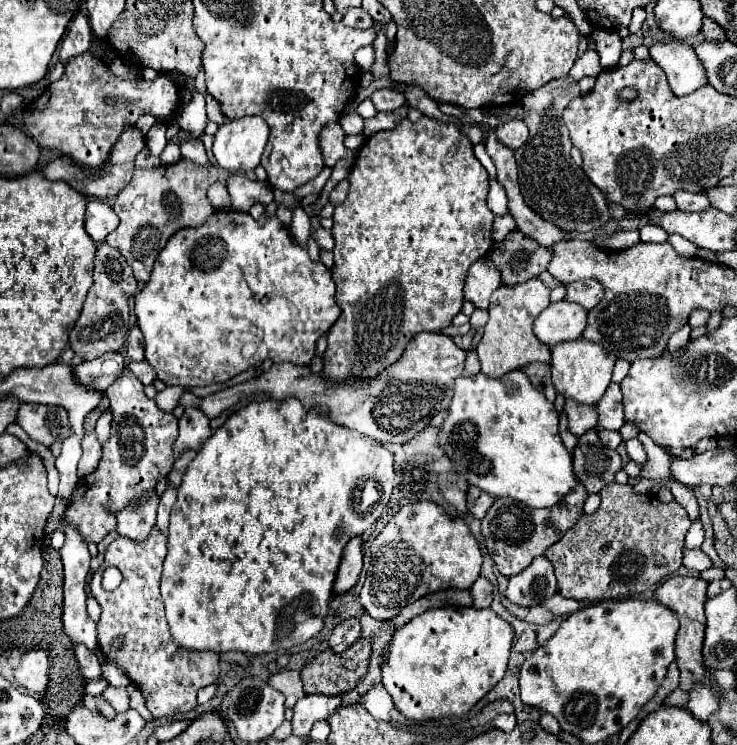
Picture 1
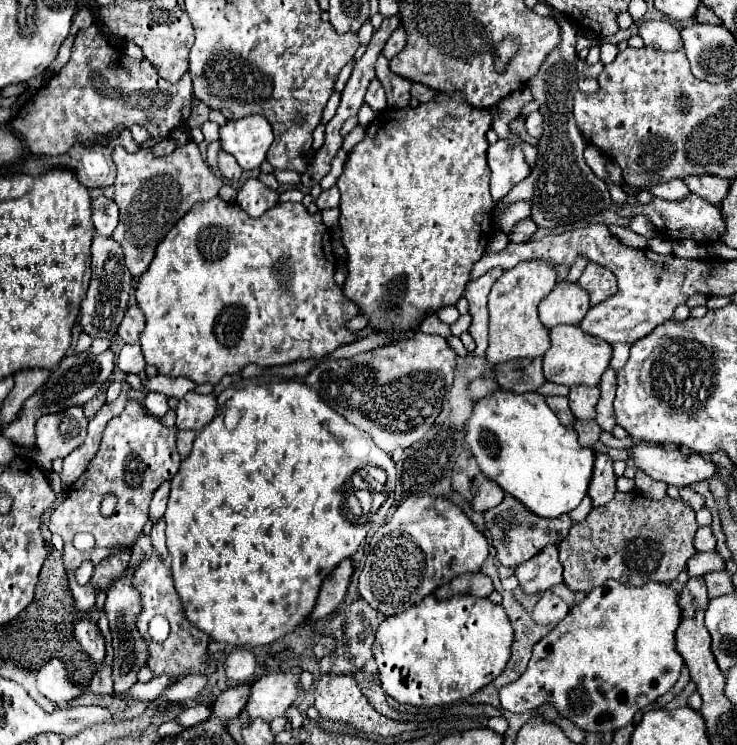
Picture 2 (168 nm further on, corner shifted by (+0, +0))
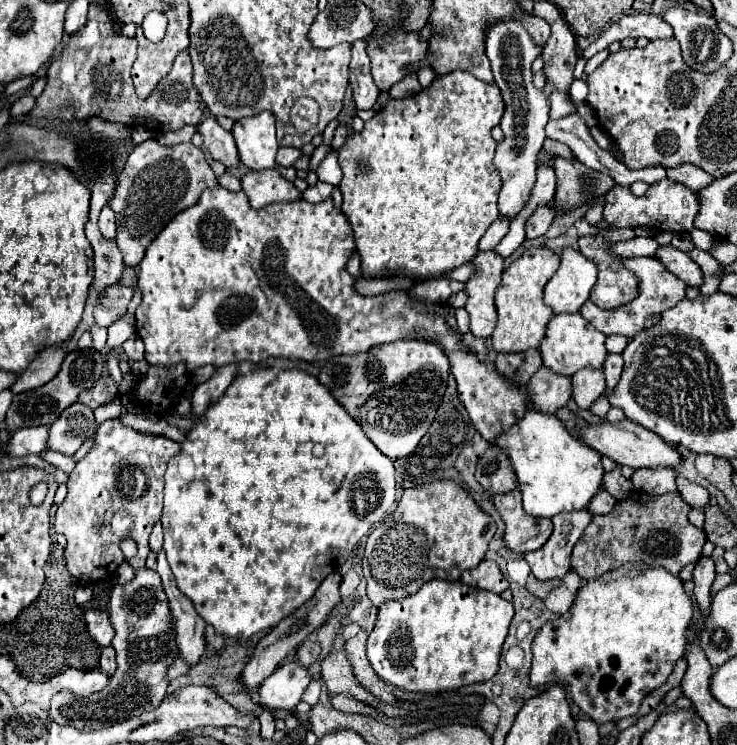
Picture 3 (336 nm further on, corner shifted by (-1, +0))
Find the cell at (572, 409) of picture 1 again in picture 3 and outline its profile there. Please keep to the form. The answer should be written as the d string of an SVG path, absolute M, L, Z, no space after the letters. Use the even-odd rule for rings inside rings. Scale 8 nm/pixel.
M585 368L573 376L573 400L577 402L579 410L589 410L603 390L605 390L603 370Z

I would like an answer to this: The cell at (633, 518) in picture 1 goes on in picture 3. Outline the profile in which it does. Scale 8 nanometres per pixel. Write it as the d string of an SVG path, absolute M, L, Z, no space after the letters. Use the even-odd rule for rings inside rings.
M633 492L627 500L617 502L609 514L591 518L573 548L571 570L579 574L581 580L593 580L627 562L641 562L649 568L661 566L677 576L687 564L701 558L701 548L705 544L705 534L689 522L689 512L691 506L679 492L661 496Z

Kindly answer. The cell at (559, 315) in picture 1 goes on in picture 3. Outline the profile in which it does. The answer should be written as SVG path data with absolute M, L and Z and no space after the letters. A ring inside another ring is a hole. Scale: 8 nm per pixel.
M565 248L561 254L561 266L547 282L543 302L553 314L579 312L589 300L589 294L597 280L597 268L581 252Z

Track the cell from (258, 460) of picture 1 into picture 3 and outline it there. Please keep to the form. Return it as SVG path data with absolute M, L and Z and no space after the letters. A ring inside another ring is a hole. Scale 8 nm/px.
M261 368L237 376L225 394L201 416L199 424L189 430L181 452L169 460L165 472L165 508L163 508L163 528L165 528L165 552L169 566L175 574L179 590L193 602L197 614L215 628L217 634L235 640L247 640L257 632L267 632L275 628L283 618L287 618L295 608L303 606L327 574L335 572L355 550L359 540L371 530L375 522L381 522L395 504L395 466L393 462L377 450L377 446L365 436L361 426L345 412L343 406L335 402L331 392L323 388L317 378L301 370L273 370Z

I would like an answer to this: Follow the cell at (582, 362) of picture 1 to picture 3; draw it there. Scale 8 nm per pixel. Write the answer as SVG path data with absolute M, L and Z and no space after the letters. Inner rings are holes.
M563 314L553 316L553 320L547 324L547 334L543 338L543 344L539 346L543 364L561 376L573 376L575 372L583 368L603 368L607 350L605 350L605 334L595 330L581 314Z

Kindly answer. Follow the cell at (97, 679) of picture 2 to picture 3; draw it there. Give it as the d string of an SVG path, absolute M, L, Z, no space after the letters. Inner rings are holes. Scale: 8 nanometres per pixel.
M111 646L103 648L99 668L101 668L101 672L103 672L103 674L107 674L107 676L111 676L111 674L115 672L115 668L117 668L117 664L115 664L115 650L113 650Z

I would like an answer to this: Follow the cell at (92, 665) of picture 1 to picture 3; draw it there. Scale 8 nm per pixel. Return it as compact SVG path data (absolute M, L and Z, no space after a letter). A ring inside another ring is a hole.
M87 610L87 612L83 612L83 618L85 618L85 630L87 630L89 638L95 640L95 644L99 644L101 648L109 646L113 640L113 628L111 628L107 612Z

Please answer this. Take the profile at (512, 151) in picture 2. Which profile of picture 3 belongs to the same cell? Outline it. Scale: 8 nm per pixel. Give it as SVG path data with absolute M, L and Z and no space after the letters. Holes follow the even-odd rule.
M503 20L487 32L487 58L491 60L491 70L495 84L501 90L505 102L505 114L501 118L503 140L497 144L493 164L501 176L499 190L499 214L515 218L529 198L535 182L535 160L545 140L545 124L549 120L549 100L543 90L537 90L531 82L531 64L541 54L541 48L533 44L527 30L517 20Z

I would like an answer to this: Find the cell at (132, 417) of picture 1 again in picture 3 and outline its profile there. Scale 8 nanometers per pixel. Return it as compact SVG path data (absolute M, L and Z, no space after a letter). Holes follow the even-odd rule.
M121 418L109 420L107 424L101 424L97 430L95 446L87 452L83 460L77 462L75 470L69 474L67 480L67 498L59 506L55 514L55 532L65 534L67 546L65 546L65 560L67 560L67 570L83 584L107 580L115 574L115 568L121 562L129 562L133 568L143 568L145 558L149 554L149 534L153 524L161 518L163 510L163 488L165 488L165 470L167 462L179 452L179 444L165 438L165 436L145 436L141 432L135 432L131 426L125 426ZM131 536L139 552L135 558L125 558L119 542Z

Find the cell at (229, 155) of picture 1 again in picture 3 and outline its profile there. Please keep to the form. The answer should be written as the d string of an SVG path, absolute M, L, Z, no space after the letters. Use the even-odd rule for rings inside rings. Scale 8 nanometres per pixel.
M261 112L251 118L241 118L231 130L241 164L259 172L275 168L277 140L275 140L275 116L271 112Z

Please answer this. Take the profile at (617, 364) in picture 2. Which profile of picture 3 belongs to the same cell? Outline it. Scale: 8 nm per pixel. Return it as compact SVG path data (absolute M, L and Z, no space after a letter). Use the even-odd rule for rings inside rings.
M607 336L607 350L613 354L621 354L627 346L627 338L625 336Z

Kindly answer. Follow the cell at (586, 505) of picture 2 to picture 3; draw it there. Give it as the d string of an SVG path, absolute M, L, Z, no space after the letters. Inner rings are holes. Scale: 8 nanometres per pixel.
M587 508L555 516L553 518L555 530L551 538L539 550L525 554L525 560L531 566L531 574L541 582L563 578L571 568L569 566L571 550L589 522L591 514Z

